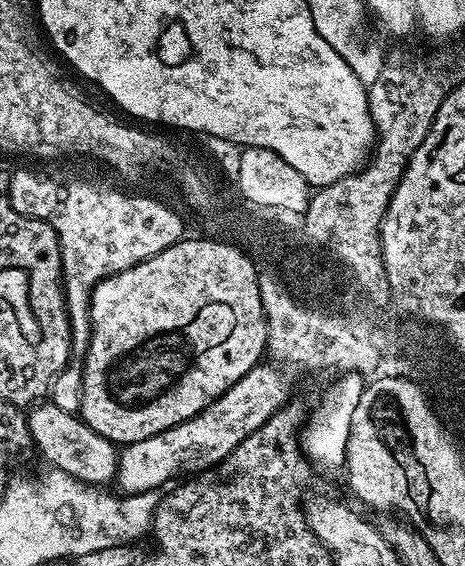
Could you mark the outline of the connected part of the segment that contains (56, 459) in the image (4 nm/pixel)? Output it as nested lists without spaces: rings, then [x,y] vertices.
[[[47,400],[34,405],[28,415],[30,441],[49,462],[48,465],[75,476],[86,485],[105,486],[116,479],[119,457],[116,445],[99,436],[76,413],[64,412]]]

